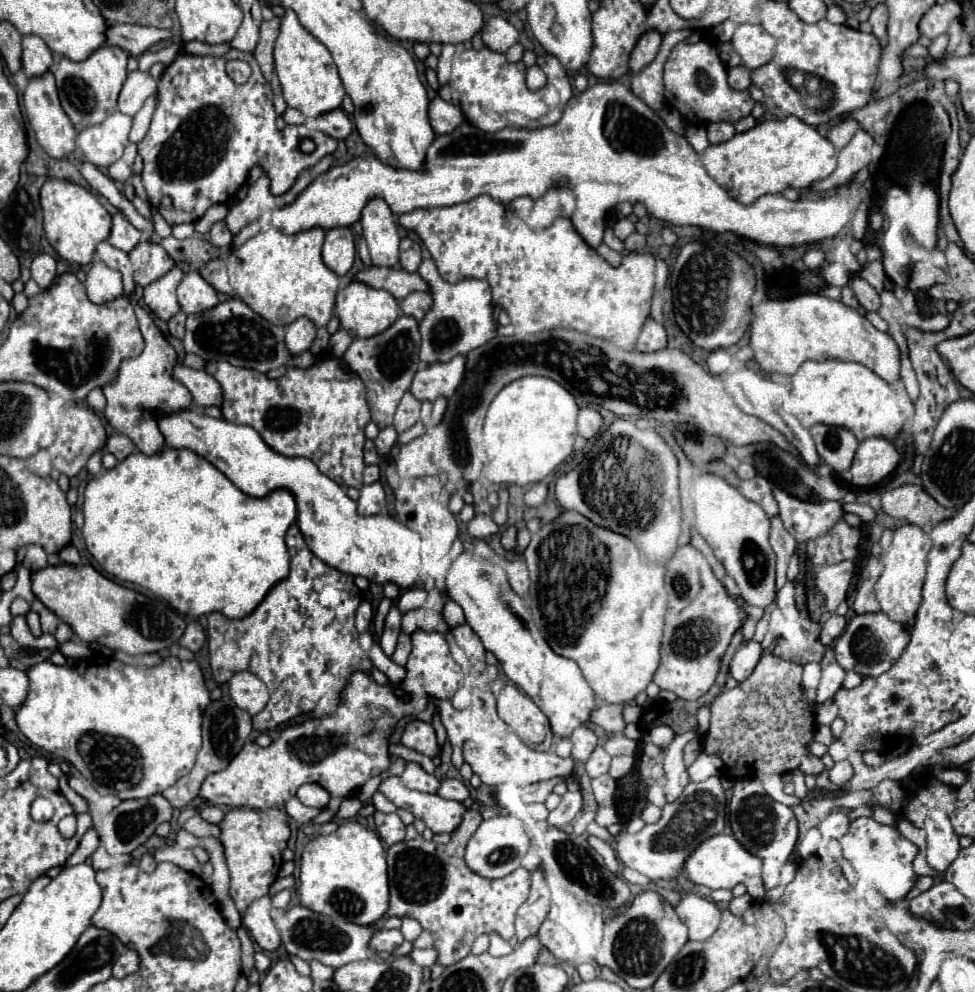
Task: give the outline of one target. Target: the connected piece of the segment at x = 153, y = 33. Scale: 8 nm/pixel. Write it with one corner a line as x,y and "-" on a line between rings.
116,24
110,26
106,32
106,44
120,46
128,54
142,54
150,46
158,44
160,40
166,40
172,36
170,30
160,30
152,26
138,26
138,24

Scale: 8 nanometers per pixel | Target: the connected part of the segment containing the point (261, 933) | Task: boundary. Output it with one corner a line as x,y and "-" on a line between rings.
270,896
254,900
254,904
250,904
250,908
246,908
246,912
242,914
242,922
264,952
272,953
278,949
280,932
270,918

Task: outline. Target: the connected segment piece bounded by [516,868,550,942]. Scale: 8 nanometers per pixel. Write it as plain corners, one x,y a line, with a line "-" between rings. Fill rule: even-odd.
542,868
532,872
530,884
532,884
530,896
518,908
518,914
516,914
516,938
520,942
526,940
526,936
534,936
538,932
538,928
546,920
548,908
550,908
550,890
548,890

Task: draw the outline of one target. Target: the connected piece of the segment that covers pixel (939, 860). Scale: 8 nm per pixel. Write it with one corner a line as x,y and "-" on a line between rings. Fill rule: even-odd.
930,810
928,818
924,820
924,830
928,834
928,864
936,872
944,874
948,866
958,858
958,836
944,810

